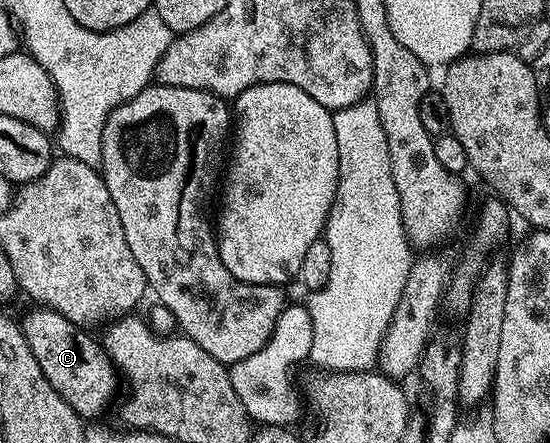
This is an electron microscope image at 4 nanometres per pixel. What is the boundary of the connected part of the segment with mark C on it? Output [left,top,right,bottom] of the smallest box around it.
[21,307,121,419]

